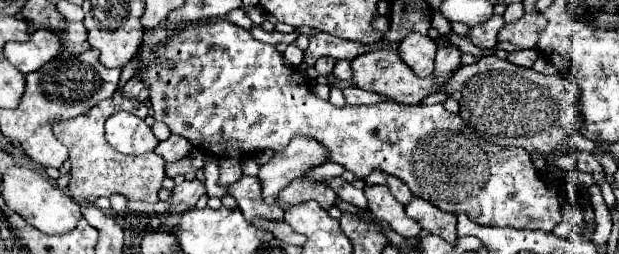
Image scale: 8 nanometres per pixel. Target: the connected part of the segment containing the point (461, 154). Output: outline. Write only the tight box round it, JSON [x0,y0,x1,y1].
[138,21,573,231]

